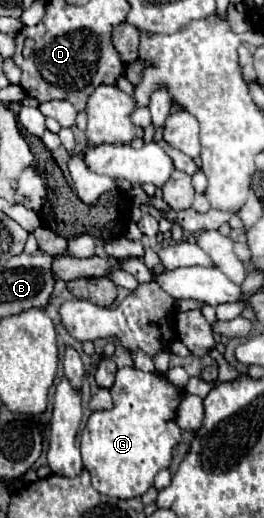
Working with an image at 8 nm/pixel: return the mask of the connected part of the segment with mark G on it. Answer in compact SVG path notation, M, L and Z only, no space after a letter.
M124 366L118 368L110 394L114 406L110 410L94 412L82 430L82 464L90 472L92 484L98 492L128 500L150 490L154 476L160 470L170 468L174 448L184 440L176 422L184 392L158 372L142 372Z

